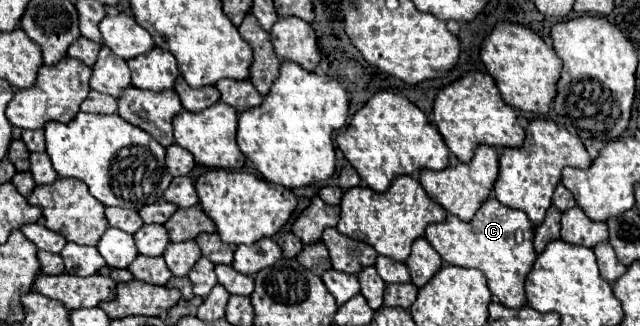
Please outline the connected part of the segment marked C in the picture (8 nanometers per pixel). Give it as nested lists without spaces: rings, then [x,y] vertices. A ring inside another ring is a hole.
[[[488,198],[480,206],[472,222],[464,222],[458,216],[448,214],[446,222],[430,224],[426,228],[424,238],[432,244],[432,248],[442,256],[446,264],[476,268],[484,272],[484,276],[488,278],[488,288],[500,300],[500,304],[508,308],[522,308],[526,304],[524,280],[536,260],[536,252],[532,246],[532,232],[534,224],[522,210],[508,208],[500,204],[496,198]],[[516,230],[520,230],[524,236],[520,244],[514,240]]]

